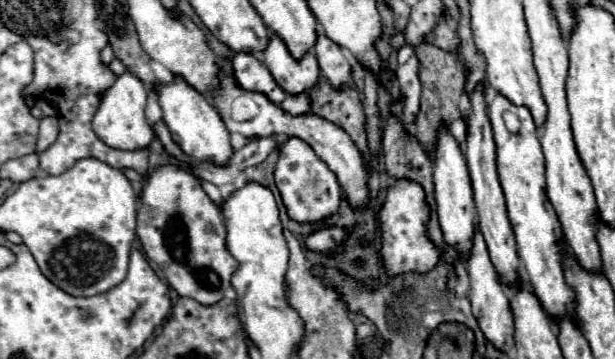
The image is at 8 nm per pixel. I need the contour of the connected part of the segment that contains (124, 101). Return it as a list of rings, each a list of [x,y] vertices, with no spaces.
[[[124,71],[116,79],[116,83],[104,93],[104,99],[94,115],[92,129],[98,135],[98,139],[104,141],[108,147],[128,149],[128,151],[134,151],[136,147],[148,147],[154,139],[154,131],[144,117],[146,99],[148,99],[148,91],[144,89],[144,83],[130,71]]]

